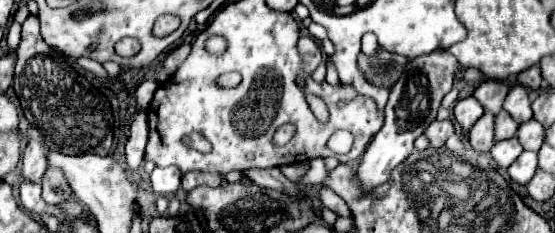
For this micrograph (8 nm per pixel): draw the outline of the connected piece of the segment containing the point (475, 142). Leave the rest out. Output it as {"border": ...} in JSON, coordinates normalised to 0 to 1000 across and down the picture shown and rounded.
{"border":[[[876,476],[854,528],[854,545],[843,571],[843,597],[847,597],[847,622],[854,648],[876,657],[886,639],[886,622],[890,622],[890,494],[883,476]]]}

